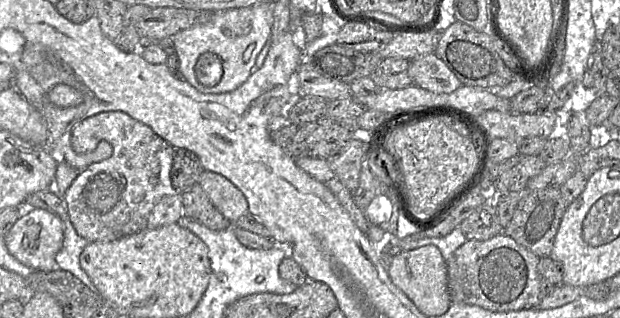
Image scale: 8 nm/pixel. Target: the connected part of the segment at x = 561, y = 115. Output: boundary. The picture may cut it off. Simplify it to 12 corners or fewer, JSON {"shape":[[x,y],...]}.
{"shape":[[576,83],[565,105],[557,110],[549,138],[566,138],[571,114],[581,114],[598,97],[594,87]]}

